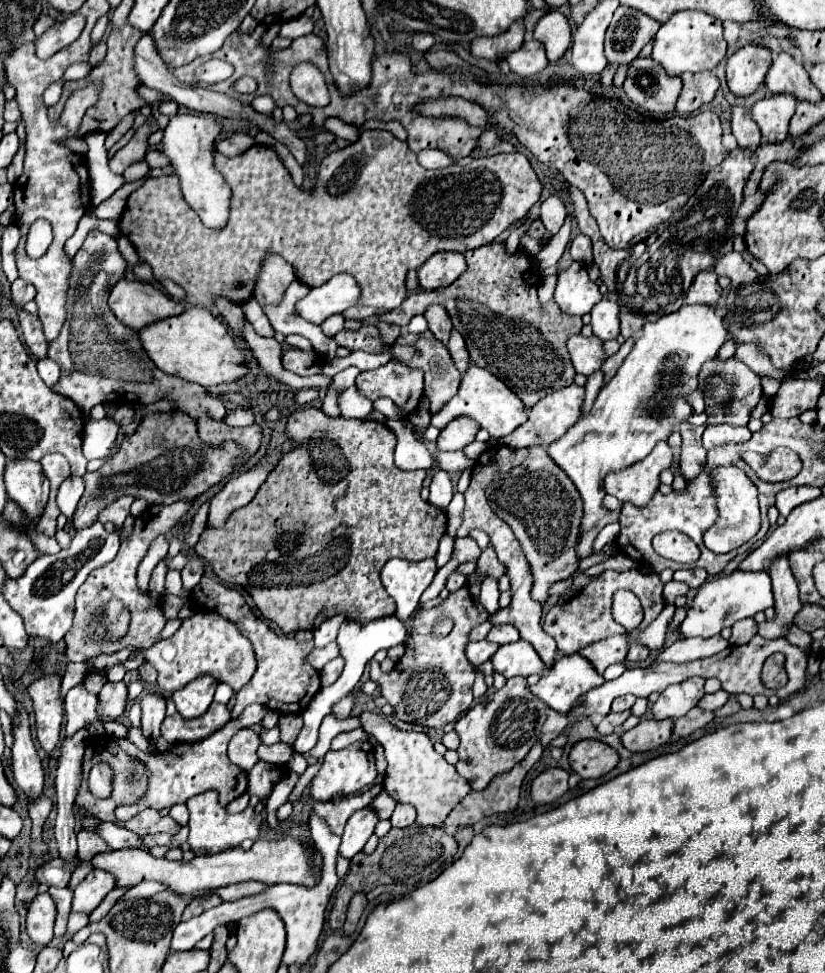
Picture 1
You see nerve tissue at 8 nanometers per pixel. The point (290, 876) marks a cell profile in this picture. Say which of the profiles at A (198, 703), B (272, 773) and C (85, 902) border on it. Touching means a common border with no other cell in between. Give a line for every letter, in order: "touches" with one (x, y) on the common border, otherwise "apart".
A: apart
B: apart
C: touches (109, 872)

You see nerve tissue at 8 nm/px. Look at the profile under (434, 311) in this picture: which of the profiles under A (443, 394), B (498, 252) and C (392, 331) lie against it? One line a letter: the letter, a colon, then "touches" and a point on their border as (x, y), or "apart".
A: touches (437, 338)
B: touches (445, 310)
C: apart

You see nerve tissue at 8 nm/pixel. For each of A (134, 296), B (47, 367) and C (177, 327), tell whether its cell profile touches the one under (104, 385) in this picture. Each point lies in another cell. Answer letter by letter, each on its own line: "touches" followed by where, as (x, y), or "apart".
A: touches (113, 311)
B: touches (59, 368)
C: touches (162, 370)

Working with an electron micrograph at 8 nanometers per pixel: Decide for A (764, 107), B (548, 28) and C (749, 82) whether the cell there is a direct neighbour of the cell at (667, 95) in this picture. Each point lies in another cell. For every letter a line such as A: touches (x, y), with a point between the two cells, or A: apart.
A: apart
B: apart
C: apart

